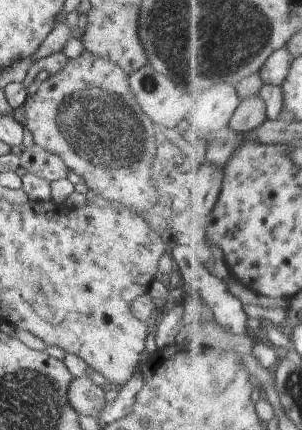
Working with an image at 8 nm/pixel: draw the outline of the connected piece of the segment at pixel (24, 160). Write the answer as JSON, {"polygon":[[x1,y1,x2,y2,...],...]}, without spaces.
{"polygon":[[35,144,25,147,18,159,23,170,27,170,29,174,34,174,48,183,65,179,67,176,68,168,63,160]]}

